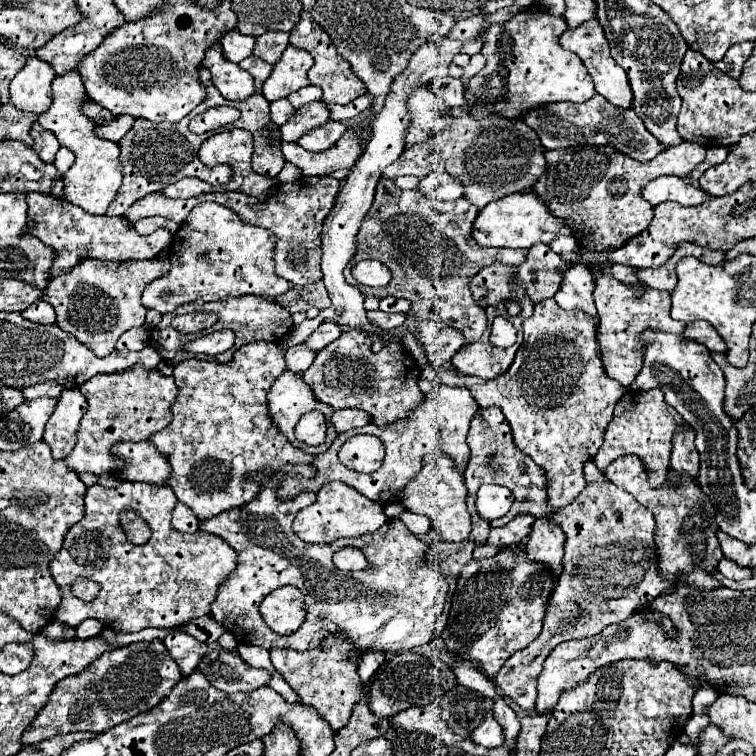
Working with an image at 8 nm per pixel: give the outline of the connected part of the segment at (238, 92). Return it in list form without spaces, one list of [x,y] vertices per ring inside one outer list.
[[[214,44],[202,62],[212,72],[212,82],[220,90],[220,94],[228,100],[246,100],[254,92],[252,76],[242,70],[238,64],[224,60],[220,44]]]

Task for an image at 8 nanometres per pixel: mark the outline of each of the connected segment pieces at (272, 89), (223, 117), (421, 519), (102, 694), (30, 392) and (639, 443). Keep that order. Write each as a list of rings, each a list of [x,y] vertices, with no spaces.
[[[288,46],[282,54],[282,58],[274,64],[272,74],[262,86],[262,94],[268,102],[286,98],[288,94],[310,86],[308,70],[312,66],[312,56],[306,50],[298,50],[294,46]]]
[[[218,106],[218,108],[206,110],[206,112],[198,114],[196,118],[192,118],[190,132],[194,132],[194,134],[212,132],[226,124],[232,124],[234,120],[238,120],[238,110],[234,110],[232,106]]]
[[[406,510],[404,514],[398,516],[408,528],[410,532],[414,534],[428,534],[432,530],[432,522],[426,518],[426,516],[420,516],[420,514],[412,514],[410,510]]]
[[[162,640],[136,642],[104,652],[84,672],[64,678],[56,684],[48,704],[38,712],[36,720],[24,732],[22,744],[32,746],[46,738],[68,732],[102,734],[112,726],[158,706],[180,680],[182,674],[166,652]]]
[[[40,382],[40,384],[34,384],[34,386],[24,388],[22,392],[24,392],[24,396],[26,396],[28,400],[32,400],[32,398],[40,398],[40,396],[58,398],[62,390],[64,390],[64,388],[58,386],[58,382]]]
[[[660,388],[652,390],[628,390],[618,406],[614,408],[614,418],[606,428],[604,444],[598,450],[596,466],[604,472],[614,458],[626,456],[626,454],[636,454],[642,458],[646,472],[648,472],[648,482],[650,488],[658,488],[666,482],[668,470],[670,470],[670,452],[672,452],[672,438],[676,434],[676,428],[684,426],[686,422],[680,418],[680,414],[670,408],[664,402],[664,394]]]

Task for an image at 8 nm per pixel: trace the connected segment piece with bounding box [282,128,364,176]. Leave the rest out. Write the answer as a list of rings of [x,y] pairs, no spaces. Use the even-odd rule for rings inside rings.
[[[348,128],[346,130],[346,136],[342,136],[336,146],[324,150],[324,152],[308,152],[304,150],[302,146],[298,144],[290,144],[290,142],[282,142],[282,154],[288,162],[296,164],[304,176],[330,176],[334,170],[340,170],[340,168],[352,168],[354,162],[360,158],[364,150],[364,138],[358,136],[358,128]]]

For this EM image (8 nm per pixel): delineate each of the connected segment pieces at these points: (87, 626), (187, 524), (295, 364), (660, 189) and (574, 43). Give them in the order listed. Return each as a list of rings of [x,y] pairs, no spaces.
[[[94,618],[84,620],[80,626],[76,626],[76,638],[80,638],[80,640],[94,638],[96,634],[100,634],[102,626],[104,626],[104,624],[102,624],[102,622],[98,622],[98,620],[94,620]]]
[[[178,502],[176,508],[174,508],[172,526],[180,532],[196,532],[198,530],[198,518],[194,516],[194,512],[186,504]]]
[[[306,344],[292,346],[292,348],[288,348],[288,352],[286,352],[288,370],[292,370],[294,374],[306,372],[306,368],[314,362],[314,358],[316,358],[316,352],[310,350]]]
[[[658,176],[656,180],[648,182],[640,190],[640,194],[652,206],[658,206],[660,202],[668,202],[668,200],[674,200],[682,206],[696,206],[710,198],[704,190],[694,186],[688,178],[678,178],[678,176]]]
[[[592,18],[590,22],[584,22],[582,26],[578,26],[574,30],[564,30],[564,34],[560,36],[560,44],[562,44],[562,48],[568,48],[582,58],[584,66],[588,68],[588,72],[594,80],[594,88],[600,96],[608,98],[608,102],[612,102],[618,108],[630,108],[632,106],[632,90],[630,90],[630,84],[626,78],[626,72],[610,56],[610,46],[608,46],[604,30],[596,18]]]

